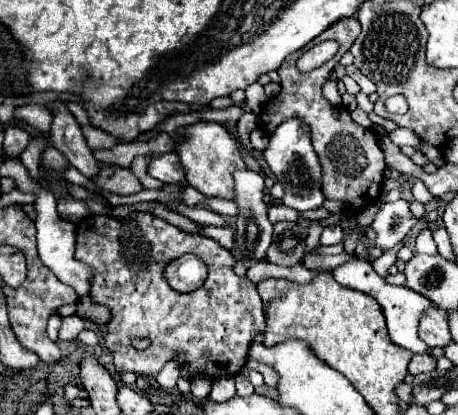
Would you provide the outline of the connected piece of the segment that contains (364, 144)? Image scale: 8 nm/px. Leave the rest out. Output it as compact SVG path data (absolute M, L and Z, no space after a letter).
M349 17L349 19L345 19L345 21L339 21L337 25L331 25L327 31L324 31L321 35L313 39L313 41L309 42L314 43L314 40L333 40L339 43L339 51L337 51L337 55L335 55L331 61L327 61L325 65L313 69L311 73L299 73L297 67L295 67L295 61L301 57L301 53L304 53L305 50L307 50L309 44L305 45L302 49L291 53L291 55L287 57L287 61L283 61L283 65L281 65L281 69L279 69L279 77L281 77L281 93L279 93L275 99L271 99L271 101L267 103L267 107L261 111L261 115L259 115L261 129L263 129L263 133L267 133L267 135L271 135L279 123L283 123L283 121L287 121L287 119L291 119L291 117L295 117L295 119L299 119L299 121L303 121L303 123L309 125L309 137L311 137L311 143L313 143L317 155L321 157L325 197L327 197L327 199L333 199L333 201L343 201L351 213L357 213L357 211L365 209L367 205L375 203L375 201L381 197L381 191L383 191L385 157L383 157L383 151L379 149L377 135L375 135L371 129L365 129L365 127L361 127L359 123L355 123L345 107L335 107L335 105L331 105L331 103L323 97L321 87L323 87L323 83L329 79L329 75L331 75L333 67L339 63L341 55L347 53L349 47L353 45L353 41L359 37L359 33L361 33L361 25L359 25L359 21L353 19L353 17Z

